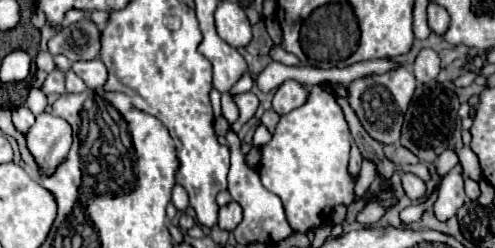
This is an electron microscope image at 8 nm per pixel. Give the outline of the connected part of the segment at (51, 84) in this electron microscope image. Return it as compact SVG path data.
M52 72L46 78L46 82L42 86L42 92L44 94L64 94L66 92L66 88L64 88L64 74L62 72Z

